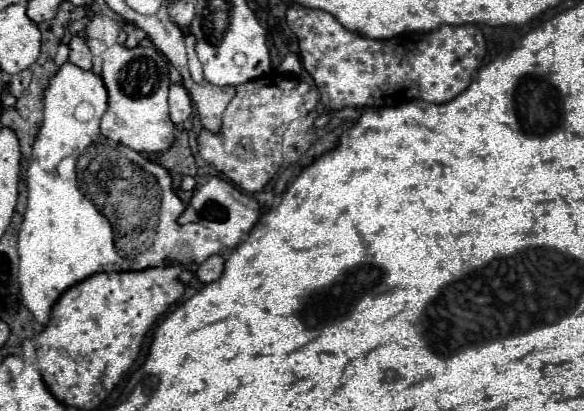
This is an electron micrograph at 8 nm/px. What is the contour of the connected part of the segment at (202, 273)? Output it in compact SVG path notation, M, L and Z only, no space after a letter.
M214 254L214 256L210 256L206 262L202 262L200 266L198 266L198 270L196 270L196 278L200 280L200 282L214 282L214 280L218 280L220 276L222 276L222 270L224 270L224 258L220 256L220 254Z

